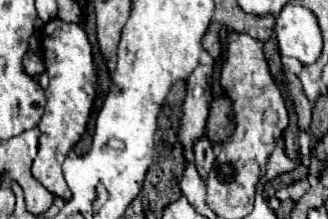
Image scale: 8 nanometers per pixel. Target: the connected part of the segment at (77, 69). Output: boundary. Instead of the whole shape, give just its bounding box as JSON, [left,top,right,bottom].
[32,19,96,201]

